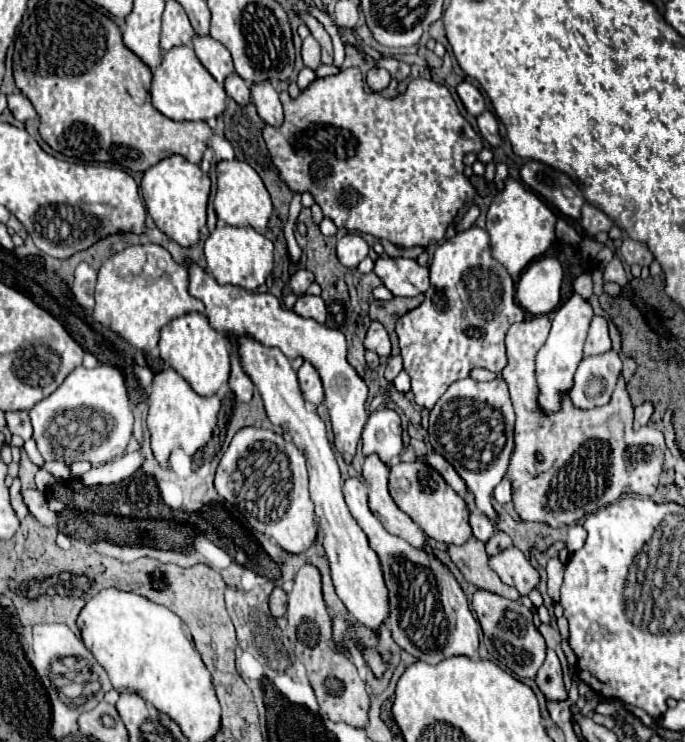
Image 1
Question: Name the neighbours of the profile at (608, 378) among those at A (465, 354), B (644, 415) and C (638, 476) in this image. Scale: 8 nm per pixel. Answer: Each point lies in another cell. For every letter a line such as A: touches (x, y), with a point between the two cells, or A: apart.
A: apart
B: apart
C: touches (595, 406)

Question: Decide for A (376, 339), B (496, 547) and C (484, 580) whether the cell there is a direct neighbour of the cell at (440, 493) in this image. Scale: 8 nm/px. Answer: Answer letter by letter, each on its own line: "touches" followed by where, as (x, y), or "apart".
A: apart
B: apart
C: touches (460, 544)

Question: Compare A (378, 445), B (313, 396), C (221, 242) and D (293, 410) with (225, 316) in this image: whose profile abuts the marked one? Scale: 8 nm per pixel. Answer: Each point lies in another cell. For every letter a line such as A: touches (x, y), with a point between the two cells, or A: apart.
A: touches (363, 427)
B: touches (319, 377)
C: touches (229, 283)
D: touches (263, 344)

